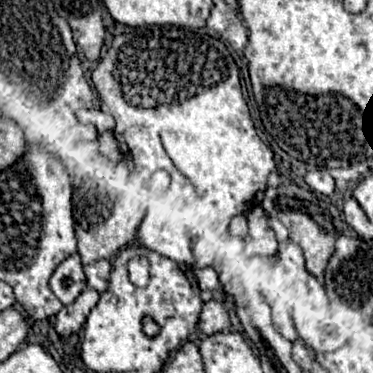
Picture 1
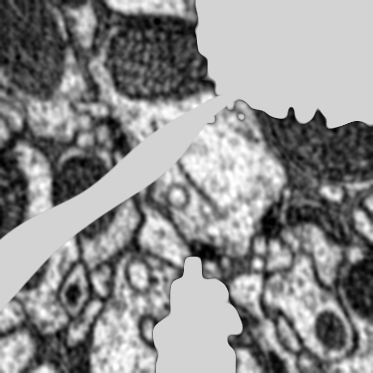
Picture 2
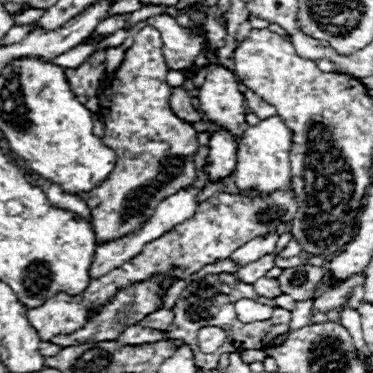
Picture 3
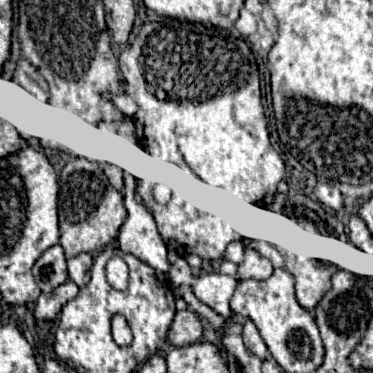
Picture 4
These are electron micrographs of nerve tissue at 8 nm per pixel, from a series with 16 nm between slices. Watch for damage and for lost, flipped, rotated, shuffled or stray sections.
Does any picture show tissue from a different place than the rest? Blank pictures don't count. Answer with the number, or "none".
3

